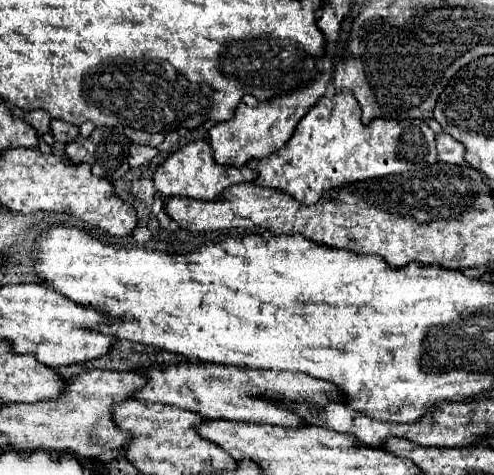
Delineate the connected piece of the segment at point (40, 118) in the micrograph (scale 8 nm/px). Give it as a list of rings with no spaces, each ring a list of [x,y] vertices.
[[[27,111],[27,113],[25,113],[25,121],[27,121],[29,125],[33,125],[39,135],[51,131],[51,129],[49,129],[51,117],[49,117],[45,111]]]

